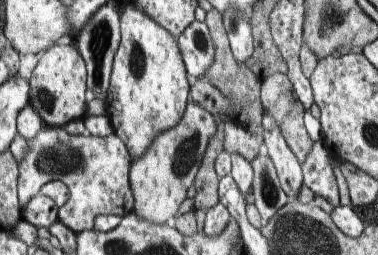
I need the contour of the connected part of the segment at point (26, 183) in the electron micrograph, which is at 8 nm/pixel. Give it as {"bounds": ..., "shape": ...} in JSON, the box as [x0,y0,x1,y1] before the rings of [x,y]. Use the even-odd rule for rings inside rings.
{"bounds":[19,125,133,234],"shape":[[[44,125],[29,139],[27,157],[19,163],[19,201],[23,211],[27,203],[40,193],[43,185],[52,179],[65,182],[70,189],[70,201],[60,209],[60,219],[76,234],[94,229],[99,215],[115,214],[119,217],[133,212],[133,190],[130,186],[130,167],[133,157],[126,142],[111,133],[107,137],[87,137],[68,134],[66,129]]]}

